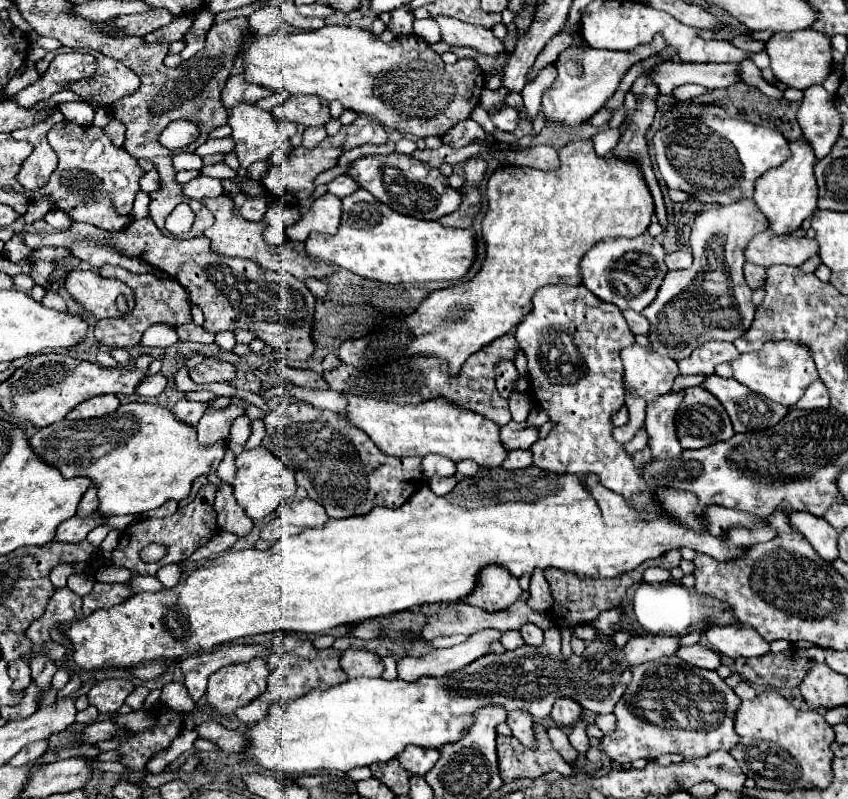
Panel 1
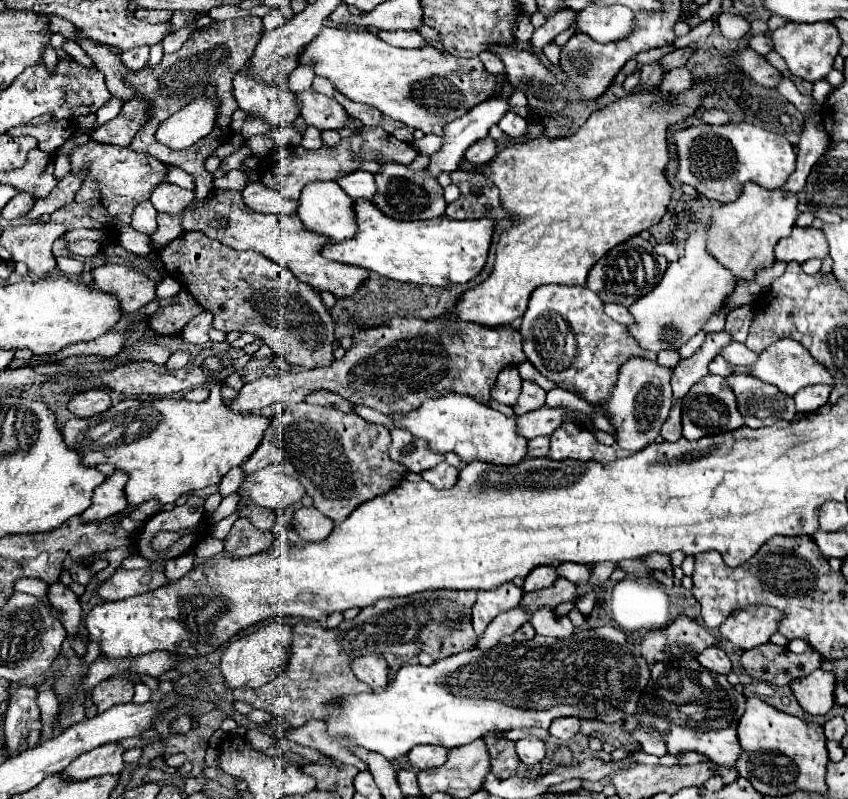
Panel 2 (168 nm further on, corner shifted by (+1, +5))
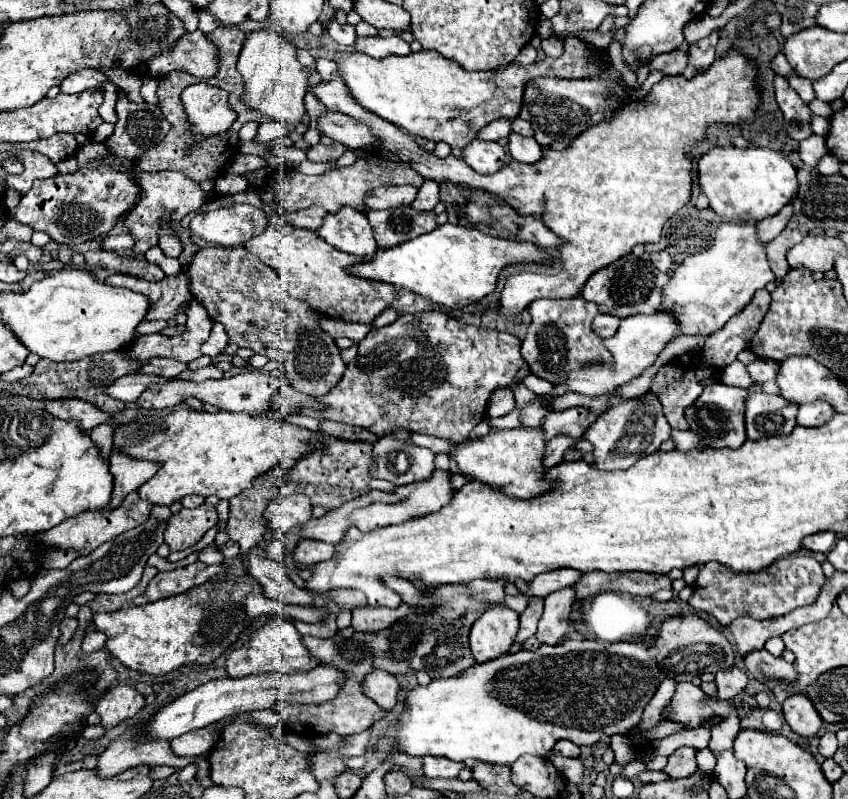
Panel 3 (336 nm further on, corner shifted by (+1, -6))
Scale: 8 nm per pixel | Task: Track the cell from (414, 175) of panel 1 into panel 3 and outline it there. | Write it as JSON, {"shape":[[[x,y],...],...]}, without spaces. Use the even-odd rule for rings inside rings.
{"shape":[[[411,207],[369,211],[367,219],[373,227],[379,249],[391,249],[405,241],[411,241],[437,227],[435,213],[415,213]]]}

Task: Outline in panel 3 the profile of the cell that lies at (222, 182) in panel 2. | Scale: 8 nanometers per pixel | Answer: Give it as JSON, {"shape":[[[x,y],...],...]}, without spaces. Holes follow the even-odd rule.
{"shape":[[[163,221],[161,223],[161,233],[159,233],[159,247],[167,257],[179,257],[183,247],[181,241],[175,237],[175,233],[169,229],[169,225]]]}

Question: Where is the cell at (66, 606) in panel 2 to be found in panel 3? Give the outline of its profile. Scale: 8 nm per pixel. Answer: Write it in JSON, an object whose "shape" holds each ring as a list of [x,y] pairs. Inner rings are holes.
{"shape":[[[65,617],[65,619],[59,623],[59,629],[61,629],[61,637],[57,639],[57,643],[59,643],[59,645],[69,643],[69,639],[73,637],[73,633],[75,633],[75,629],[77,629],[77,619]]]}

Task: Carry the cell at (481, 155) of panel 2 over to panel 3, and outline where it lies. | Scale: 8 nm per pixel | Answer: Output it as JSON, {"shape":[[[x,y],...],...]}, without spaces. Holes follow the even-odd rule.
{"shape":[[[473,139],[463,149],[463,161],[483,175],[499,171],[505,165],[505,159],[507,159],[507,151],[499,143],[487,143],[487,141]]]}

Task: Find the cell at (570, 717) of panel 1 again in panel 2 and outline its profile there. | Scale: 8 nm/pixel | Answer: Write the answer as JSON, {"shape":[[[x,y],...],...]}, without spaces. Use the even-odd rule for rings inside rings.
{"shape":[[[565,716],[565,718],[555,718],[551,722],[551,736],[555,736],[561,742],[567,742],[571,736],[575,736],[579,730],[579,718],[575,716]]]}

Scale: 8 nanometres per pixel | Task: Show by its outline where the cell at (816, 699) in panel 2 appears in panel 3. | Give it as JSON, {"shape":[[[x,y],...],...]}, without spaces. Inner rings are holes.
{"shape":[[[793,695],[783,703],[783,717],[793,733],[801,737],[813,737],[821,729],[823,721],[819,713],[815,713],[815,707],[811,707],[811,701],[807,697]]]}

